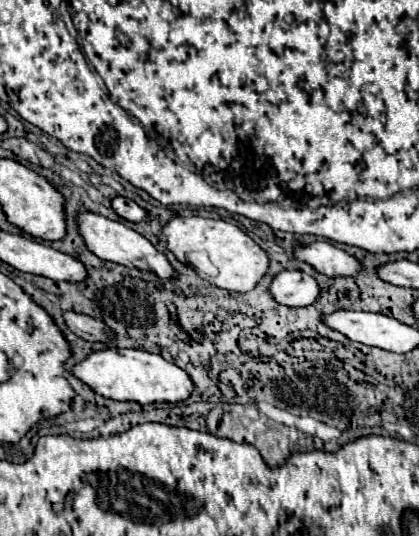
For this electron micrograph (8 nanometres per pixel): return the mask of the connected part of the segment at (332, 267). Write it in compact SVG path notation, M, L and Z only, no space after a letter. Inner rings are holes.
M316 241L310 245L300 245L294 257L310 263L328 277L352 277L360 271L360 261L332 243Z

